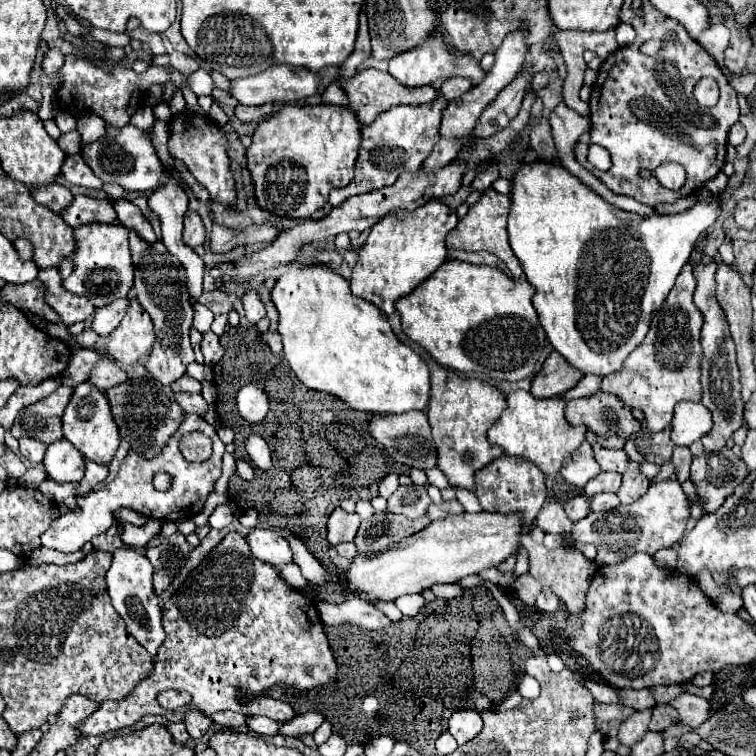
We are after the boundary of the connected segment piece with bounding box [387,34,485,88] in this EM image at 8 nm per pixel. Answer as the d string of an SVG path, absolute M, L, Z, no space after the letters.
M435 34L431 36L423 46L407 52L407 54L399 54L395 58L389 60L389 70L387 70L397 82L401 82L403 86L427 86L427 84L435 84L437 80L447 80L453 76L463 76L463 78L471 78L475 84L479 80L483 80L483 70L479 66L477 60L473 60L471 56L461 54L459 50L449 50L449 44L445 42L443 34Z

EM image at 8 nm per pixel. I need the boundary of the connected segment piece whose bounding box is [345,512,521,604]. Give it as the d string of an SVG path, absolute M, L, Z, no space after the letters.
M481 512L481 514L459 514L443 520L435 520L427 524L421 532L415 536L391 546L385 552L379 554L365 554L365 556L355 556L349 570L347 570L347 592L359 594L361 600L373 604L377 600L385 602L395 602L403 594L421 594L423 590L433 588L435 584L455 584L461 578L469 574L479 574L485 568L493 568L501 564L507 556L515 554L519 548L519 538L521 538L521 518L517 514L491 514L491 512Z

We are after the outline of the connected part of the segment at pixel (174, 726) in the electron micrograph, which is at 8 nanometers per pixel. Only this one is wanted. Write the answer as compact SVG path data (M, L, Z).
M171 722L171 724L167 724L167 730L169 730L169 734L171 734L177 742L183 742L183 744L189 742L189 734L187 734L183 722Z

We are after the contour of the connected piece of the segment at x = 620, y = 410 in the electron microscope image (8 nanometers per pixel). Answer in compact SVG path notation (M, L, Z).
M601 390L593 396L569 400L565 414L573 426L585 424L599 436L629 438L641 428L641 424L631 416L631 408L623 406L623 402L613 394Z

